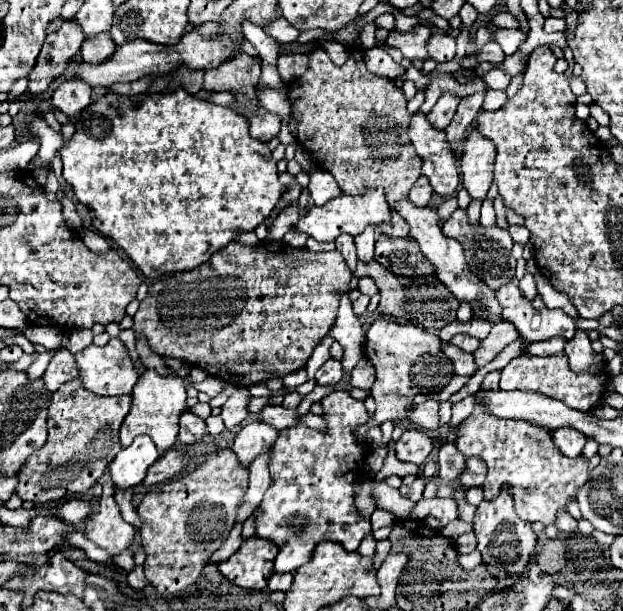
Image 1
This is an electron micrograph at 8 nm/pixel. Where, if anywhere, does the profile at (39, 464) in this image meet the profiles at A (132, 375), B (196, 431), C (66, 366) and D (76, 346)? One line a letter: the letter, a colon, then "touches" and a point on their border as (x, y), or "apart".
A: touches (98, 393)
B: apart
C: touches (63, 384)
D: apart

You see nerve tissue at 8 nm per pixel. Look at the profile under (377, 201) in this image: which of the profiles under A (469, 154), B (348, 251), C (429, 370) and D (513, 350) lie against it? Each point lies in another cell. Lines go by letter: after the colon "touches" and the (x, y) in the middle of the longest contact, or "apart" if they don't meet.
A: apart
B: touches (343, 233)
C: apart
D: apart

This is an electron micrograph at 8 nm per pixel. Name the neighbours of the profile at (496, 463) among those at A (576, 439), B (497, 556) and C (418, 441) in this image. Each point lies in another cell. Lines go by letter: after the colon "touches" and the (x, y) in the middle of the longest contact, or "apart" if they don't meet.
A: touches (560, 451)
B: touches (513, 501)
C: apart

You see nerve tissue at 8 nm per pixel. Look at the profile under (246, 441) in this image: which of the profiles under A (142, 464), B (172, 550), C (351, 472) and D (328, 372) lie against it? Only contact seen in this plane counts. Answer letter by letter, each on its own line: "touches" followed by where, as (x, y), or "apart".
A: apart
B: touches (238, 460)
C: touches (274, 441)
D: apart

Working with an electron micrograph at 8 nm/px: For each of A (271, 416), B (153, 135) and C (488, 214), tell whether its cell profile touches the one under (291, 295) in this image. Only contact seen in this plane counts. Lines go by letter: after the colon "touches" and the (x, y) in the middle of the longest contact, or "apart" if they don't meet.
A: apart
B: touches (203, 262)
C: apart

